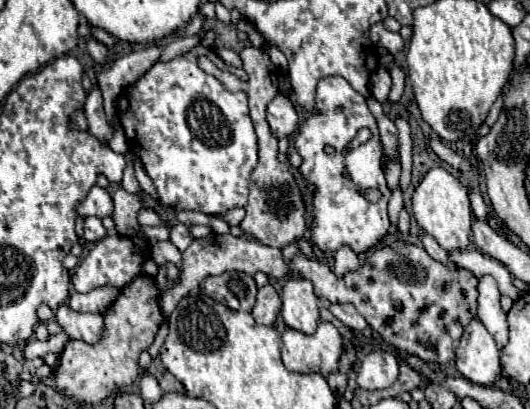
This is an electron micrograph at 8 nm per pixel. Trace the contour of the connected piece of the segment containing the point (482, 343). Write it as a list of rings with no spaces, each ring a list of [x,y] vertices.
[[[477,318],[465,328],[455,354],[455,364],[463,378],[479,386],[491,386],[499,376],[499,348]]]

